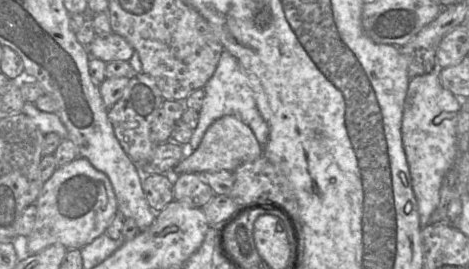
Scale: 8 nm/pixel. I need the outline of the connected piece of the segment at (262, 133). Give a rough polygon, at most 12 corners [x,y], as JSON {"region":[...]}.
{"region":[[227,50],[204,86],[198,125],[198,148],[207,128],[225,115],[251,128],[262,146],[269,127],[237,58]]}

